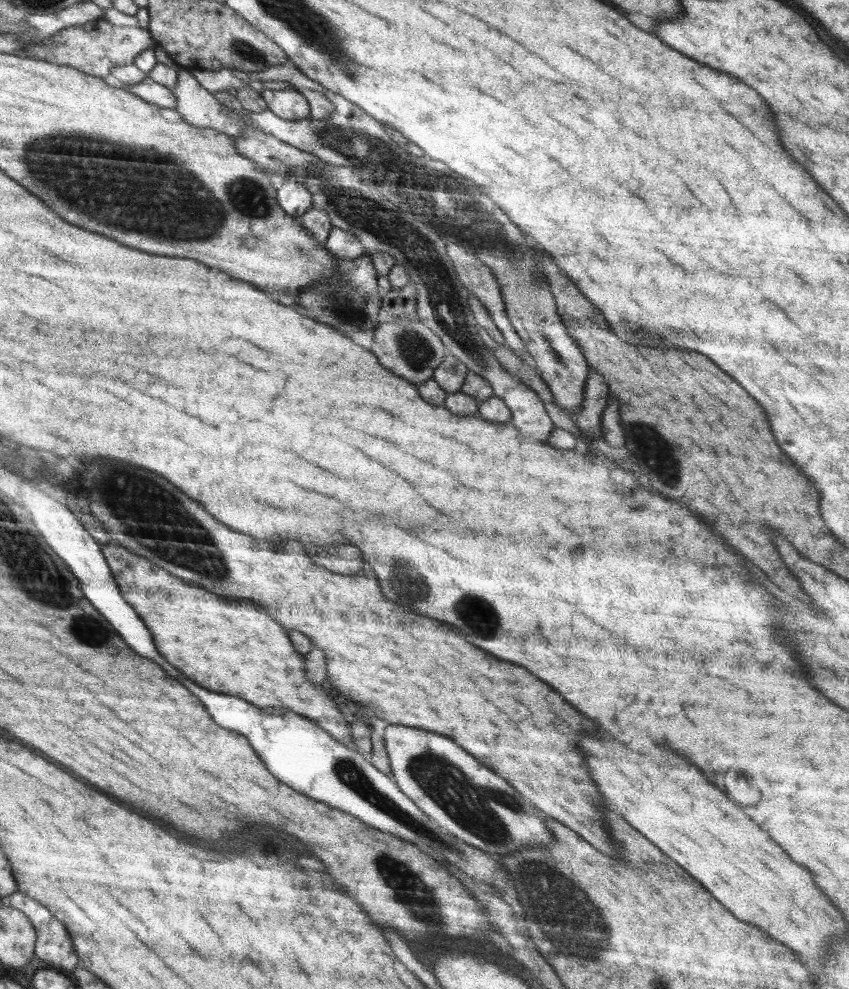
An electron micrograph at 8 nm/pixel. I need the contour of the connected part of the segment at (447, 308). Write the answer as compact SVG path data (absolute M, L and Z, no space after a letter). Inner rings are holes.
M312 165L307 170L292 168L286 174L286 178L291 177L303 177L301 181L312 195L311 208L325 210L332 226L352 231L368 254L386 252L391 254L396 265L406 269L416 287L416 312L421 323L440 338L448 354L465 364L469 372L490 383L493 395L501 398L511 410L510 421L520 430L521 436L546 443L555 425L546 413L544 403L533 389L510 375L482 341L478 334L479 326L468 304L470 292L458 278L442 238L418 222L411 212L402 210L384 198L376 188L360 180L352 169L334 165L317 169L316 165Z

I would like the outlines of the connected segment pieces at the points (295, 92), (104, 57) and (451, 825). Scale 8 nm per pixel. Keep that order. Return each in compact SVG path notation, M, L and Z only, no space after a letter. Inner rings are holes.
M268 86L261 95L267 108L286 120L300 120L310 114L309 102L297 88L274 90L272 86Z
M104 18L94 19L80 26L69 26L55 33L52 41L45 45L26 49L21 56L42 59L46 62L68 65L86 74L104 78L114 65L133 62L143 50L155 48L156 42L146 29L131 26L116 26Z
M388 726L383 739L398 788L456 838L497 858L522 846L552 842L540 810L450 738L408 726Z

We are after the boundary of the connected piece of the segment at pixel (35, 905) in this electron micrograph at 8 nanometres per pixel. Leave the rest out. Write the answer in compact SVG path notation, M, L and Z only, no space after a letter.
M22 892L1 897L1 903L21 910L31 920L37 929L37 955L40 960L62 972L70 972L76 968L78 956L72 948L72 940L64 924L58 922L46 906Z

